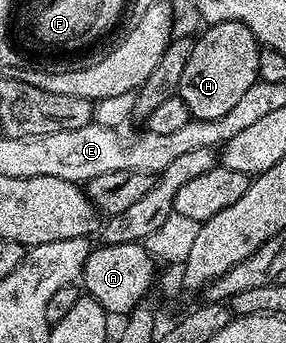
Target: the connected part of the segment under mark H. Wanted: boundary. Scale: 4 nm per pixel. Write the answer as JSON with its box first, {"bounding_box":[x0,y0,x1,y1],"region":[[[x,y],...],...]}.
{"bounding_box":[179,20,262,120],"region":[[[227,20],[203,29],[205,32],[195,37],[190,59],[186,61],[186,70],[182,70],[179,95],[188,107],[189,117],[198,120],[217,120],[222,118],[231,108],[242,99],[242,94],[254,86],[258,76],[258,58],[262,45],[254,38],[254,34],[242,22]]]}

